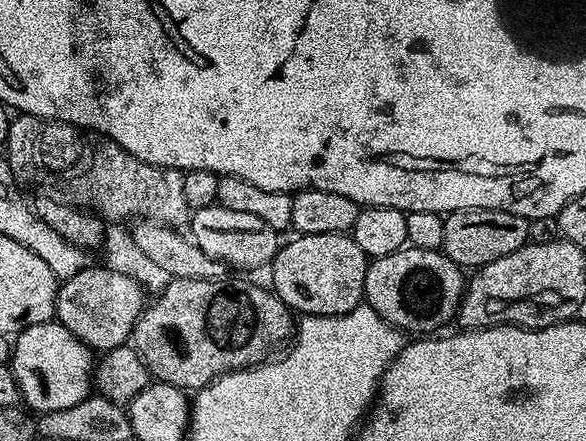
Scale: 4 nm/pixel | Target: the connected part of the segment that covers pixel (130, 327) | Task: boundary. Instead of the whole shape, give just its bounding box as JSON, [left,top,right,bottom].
[55,267,145,351]

